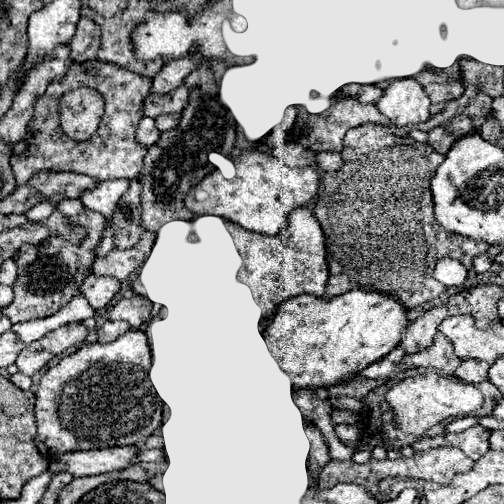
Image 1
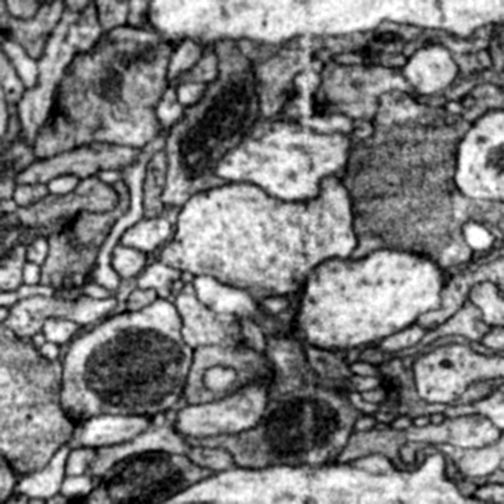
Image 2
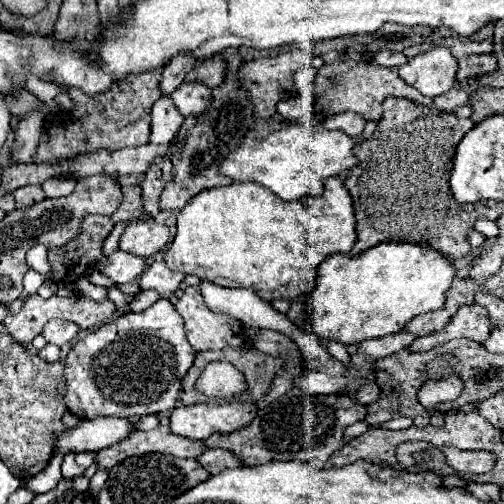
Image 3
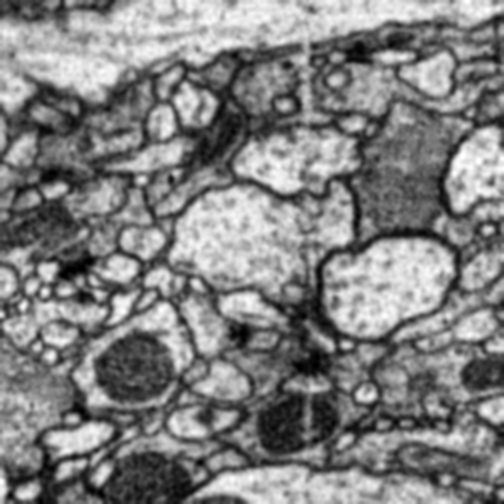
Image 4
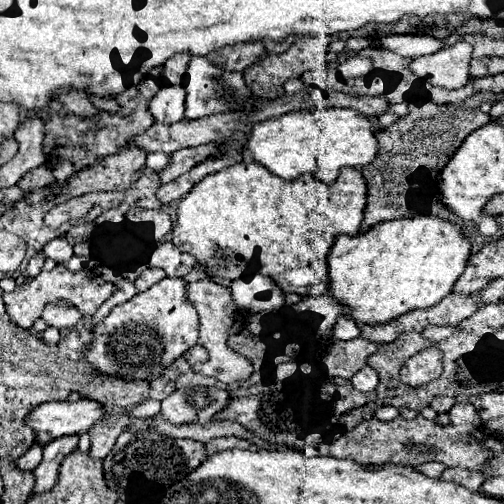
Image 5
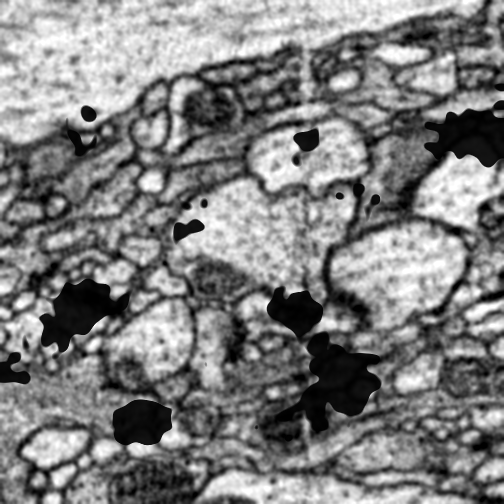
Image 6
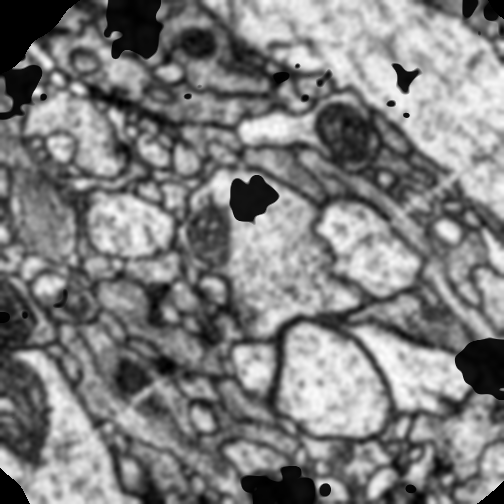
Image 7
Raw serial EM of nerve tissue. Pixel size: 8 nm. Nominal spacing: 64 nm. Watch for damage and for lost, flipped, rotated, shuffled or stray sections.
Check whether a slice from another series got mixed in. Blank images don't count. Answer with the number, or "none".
none

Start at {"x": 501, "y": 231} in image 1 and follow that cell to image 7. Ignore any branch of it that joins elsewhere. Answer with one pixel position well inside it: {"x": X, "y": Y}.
{"x": 436, "y": 381}

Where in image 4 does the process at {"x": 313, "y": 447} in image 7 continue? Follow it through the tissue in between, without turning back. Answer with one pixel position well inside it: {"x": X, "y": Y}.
{"x": 490, "y": 263}

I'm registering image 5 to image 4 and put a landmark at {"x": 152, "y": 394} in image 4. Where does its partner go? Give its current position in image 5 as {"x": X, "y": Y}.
{"x": 152, "y": 373}

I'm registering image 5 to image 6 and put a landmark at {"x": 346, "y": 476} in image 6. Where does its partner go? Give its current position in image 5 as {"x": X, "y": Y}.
{"x": 342, "y": 463}

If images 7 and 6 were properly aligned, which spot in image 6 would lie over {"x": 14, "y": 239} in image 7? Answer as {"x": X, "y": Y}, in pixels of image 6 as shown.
{"x": 105, "y": 440}

